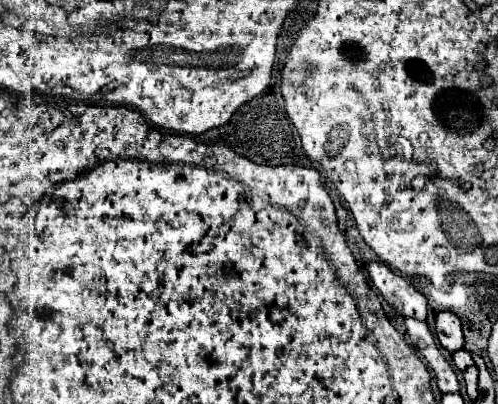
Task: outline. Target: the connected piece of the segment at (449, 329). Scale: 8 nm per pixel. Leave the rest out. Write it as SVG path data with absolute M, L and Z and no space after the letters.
M441 311L435 317L435 329L437 329L437 339L439 343L455 353L459 349L463 349L463 333L461 333L461 321L455 313L451 311Z

